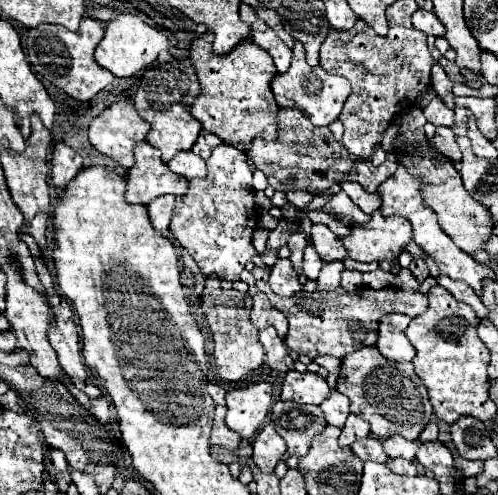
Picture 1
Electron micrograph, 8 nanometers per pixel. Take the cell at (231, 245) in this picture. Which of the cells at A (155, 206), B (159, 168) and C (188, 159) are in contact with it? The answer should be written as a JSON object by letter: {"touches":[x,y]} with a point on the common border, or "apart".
{"A":{"touches":[172,215]},"B":{"touches":[186,190]},"C":{"touches":[205,176]}}

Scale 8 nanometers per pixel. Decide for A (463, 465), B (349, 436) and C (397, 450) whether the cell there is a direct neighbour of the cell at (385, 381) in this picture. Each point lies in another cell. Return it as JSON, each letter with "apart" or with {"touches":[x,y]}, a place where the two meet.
{"A":"apart","B":{"touches":[363,419]},"C":{"touches":[402,436]}}

